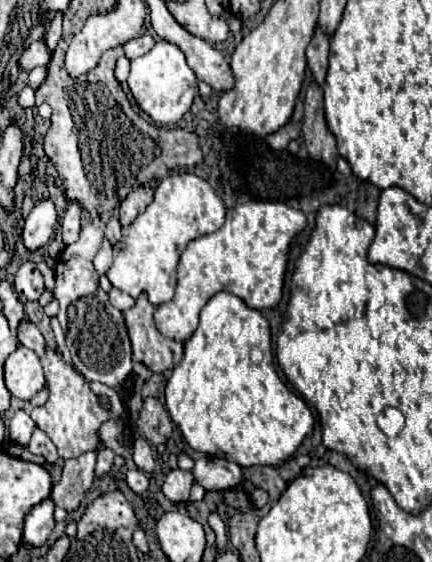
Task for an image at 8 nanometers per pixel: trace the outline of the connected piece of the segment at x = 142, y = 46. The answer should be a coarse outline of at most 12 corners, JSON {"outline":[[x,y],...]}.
{"outline":[[148,34],[126,42],[124,56],[134,60],[152,50],[156,42]]}

